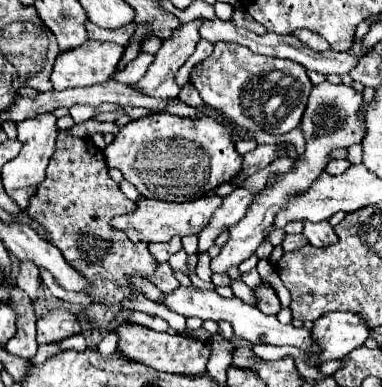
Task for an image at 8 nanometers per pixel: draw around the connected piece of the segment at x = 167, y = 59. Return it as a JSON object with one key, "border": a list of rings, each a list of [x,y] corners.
{"border":[[[193,20],[175,30],[173,36],[165,40],[159,52],[155,54],[155,62],[149,66],[147,74],[137,84],[133,84],[133,88],[153,98],[165,98],[165,100],[177,98],[181,88],[177,86],[175,76],[179,68],[187,62],[187,58],[193,54],[201,38],[197,32],[199,24],[201,20]]]}

